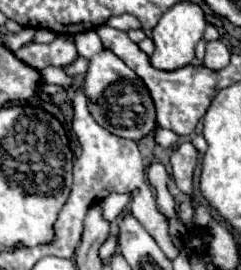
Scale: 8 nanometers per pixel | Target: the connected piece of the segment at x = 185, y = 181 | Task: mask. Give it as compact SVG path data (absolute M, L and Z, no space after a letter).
M181 142L171 154L171 166L177 186L189 196L193 196L193 170L197 166L195 146L191 142Z

